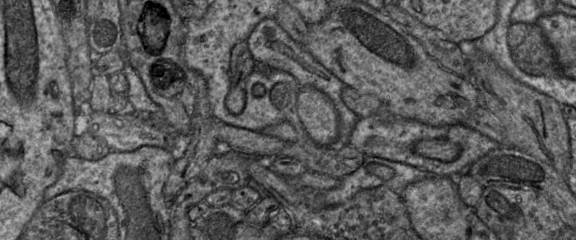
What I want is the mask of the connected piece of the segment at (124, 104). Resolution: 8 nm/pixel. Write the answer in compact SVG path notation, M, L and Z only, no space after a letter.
M97 72L92 82L92 95L89 101L91 111L110 114L125 113L130 109L126 95L114 92L109 84L109 76Z

